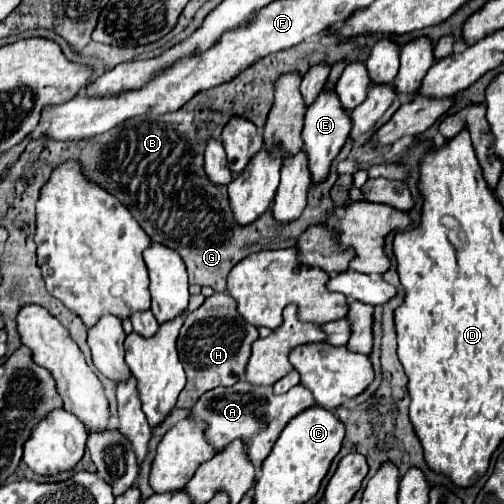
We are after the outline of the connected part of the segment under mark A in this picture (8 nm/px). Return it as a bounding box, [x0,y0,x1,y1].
[191,382,317,470]

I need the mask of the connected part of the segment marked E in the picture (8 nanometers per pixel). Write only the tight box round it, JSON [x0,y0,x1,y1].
[303,92,351,184]

